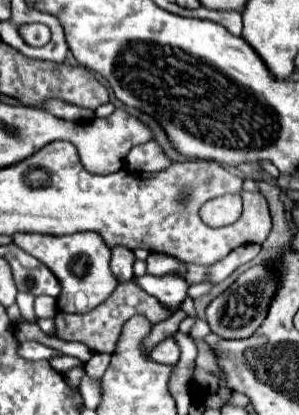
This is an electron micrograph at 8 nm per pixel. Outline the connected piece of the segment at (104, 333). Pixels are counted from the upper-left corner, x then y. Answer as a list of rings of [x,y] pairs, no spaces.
[[[132,280],[130,282],[120,282],[116,286],[116,290],[102,304],[98,304],[94,310],[90,310],[86,314],[66,314],[66,312],[58,312],[54,316],[54,324],[56,324],[54,336],[60,338],[60,340],[66,340],[66,342],[82,342],[92,352],[108,352],[108,354],[112,354],[114,348],[116,348],[116,342],[120,338],[120,332],[122,332],[124,322],[130,320],[136,314],[146,316],[152,324],[162,322],[162,320],[166,320],[166,316],[170,316],[170,312],[154,296],[148,296]]]

